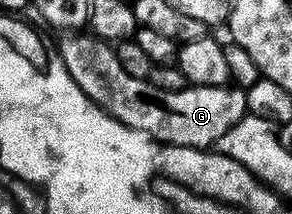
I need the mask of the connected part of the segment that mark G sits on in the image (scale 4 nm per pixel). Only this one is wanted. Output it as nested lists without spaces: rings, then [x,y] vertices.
[[[68,34],[64,41],[58,45],[58,51],[62,62],[66,66],[66,70],[70,74],[70,78],[74,78],[74,82],[82,89],[87,96],[91,98],[94,103],[100,108],[104,109],[109,116],[113,116],[118,122],[122,122],[128,128],[133,128],[139,132],[145,132],[151,140],[159,140],[161,144],[176,144],[179,148],[198,148],[201,150],[207,149],[209,146],[215,145],[218,138],[222,138],[222,134],[226,134],[226,130],[230,130],[230,126],[234,126],[234,122],[238,122],[248,112],[248,93],[243,88],[237,88],[235,86],[225,86],[223,88],[197,88],[195,86],[189,86],[178,90],[158,90],[158,86],[154,86],[148,80],[142,78],[133,78],[130,74],[126,74],[126,70],[122,70],[122,62],[118,62],[116,57],[116,49],[111,43],[105,42],[95,35],[87,34],[88,36],[80,36],[84,34]]]

